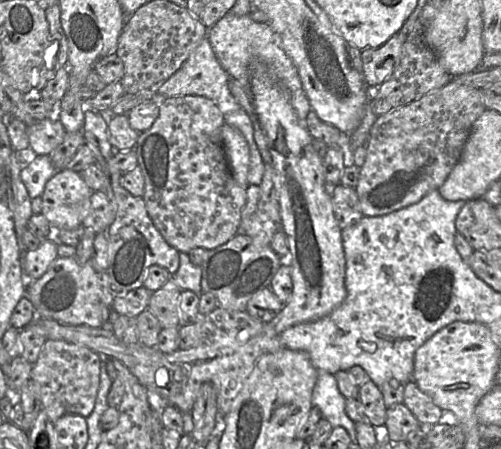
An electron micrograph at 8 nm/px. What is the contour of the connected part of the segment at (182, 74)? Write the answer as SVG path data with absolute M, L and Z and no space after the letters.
M204 37L191 52L182 66L164 83L158 86L155 98L150 100L160 105L170 97L196 95L212 100L223 115L241 109L229 89L229 76L218 61L208 39Z

